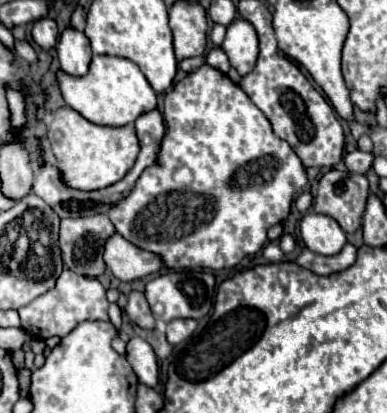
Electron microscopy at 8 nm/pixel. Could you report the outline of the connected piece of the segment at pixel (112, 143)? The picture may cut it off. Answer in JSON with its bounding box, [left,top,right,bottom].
[47,107,139,191]

